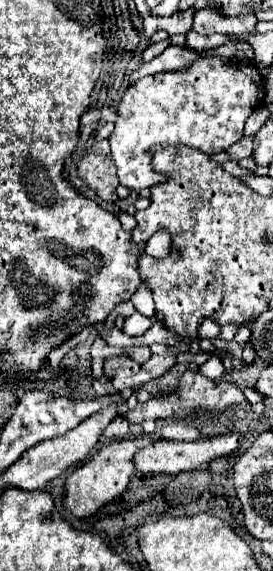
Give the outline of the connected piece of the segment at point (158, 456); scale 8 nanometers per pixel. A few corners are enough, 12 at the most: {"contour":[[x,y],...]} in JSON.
{"contour":[[238,433],[138,449],[140,475],[206,469],[244,443]]}

